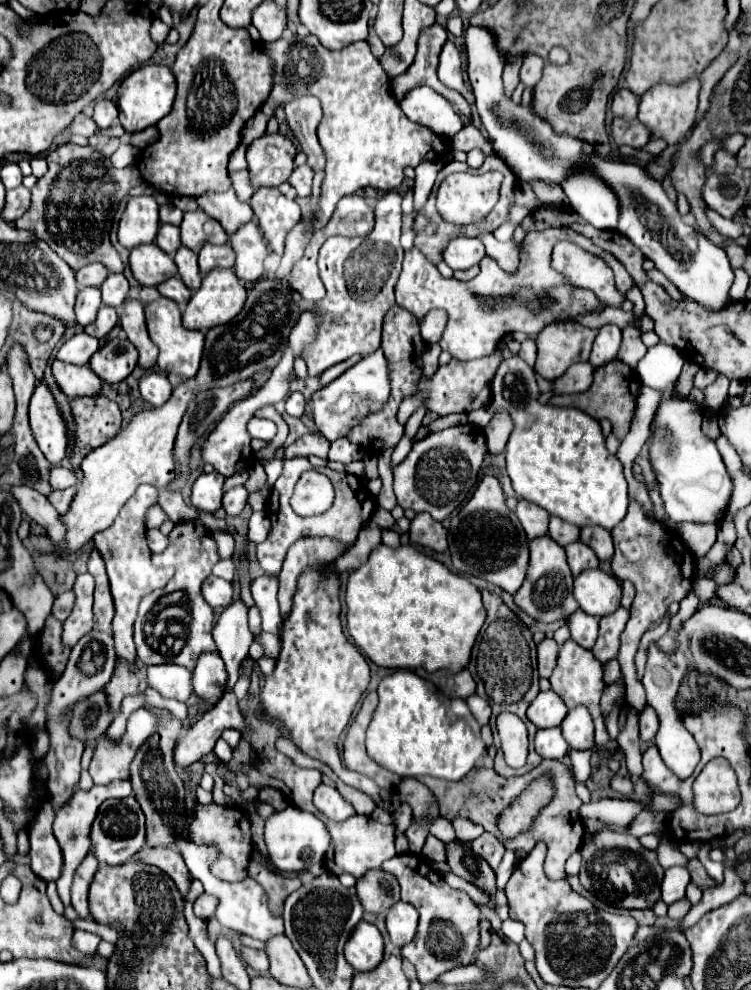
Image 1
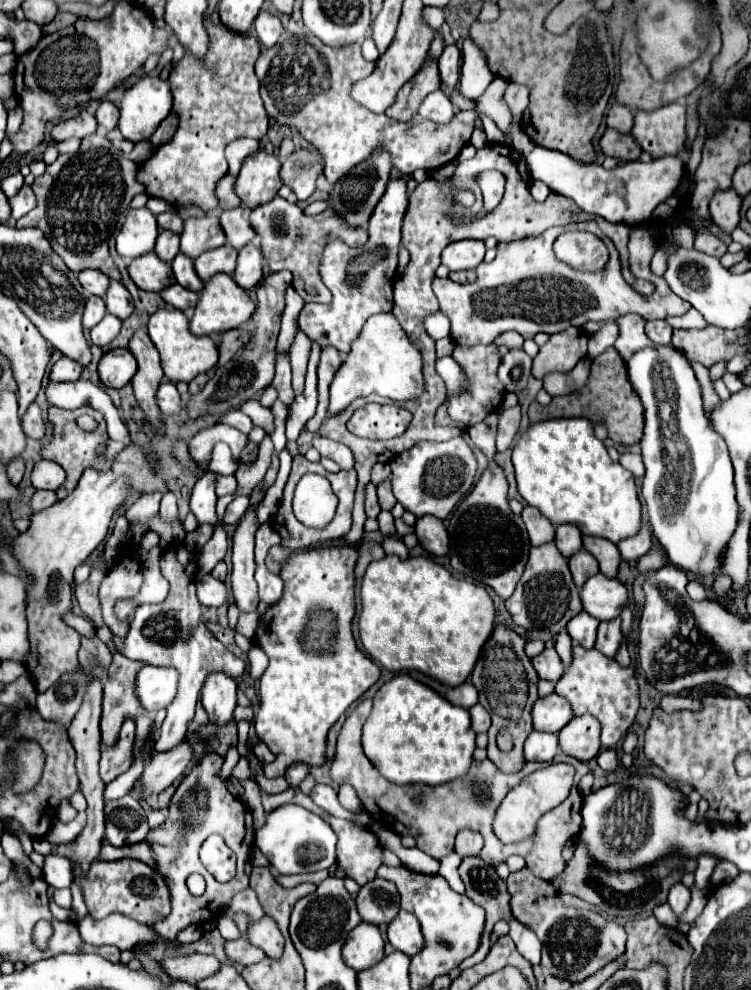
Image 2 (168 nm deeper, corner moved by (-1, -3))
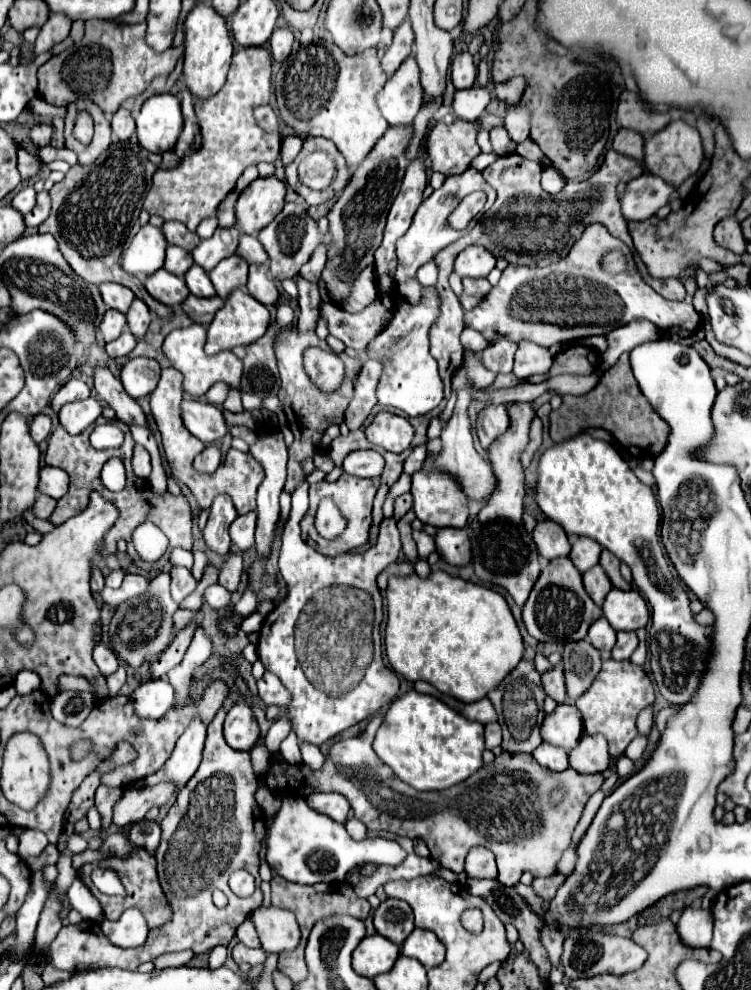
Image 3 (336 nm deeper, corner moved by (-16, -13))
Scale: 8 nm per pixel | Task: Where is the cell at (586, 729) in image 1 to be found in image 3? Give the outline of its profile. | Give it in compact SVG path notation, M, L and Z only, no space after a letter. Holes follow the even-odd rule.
M584 734L578 746L570 752L570 766L580 774L604 772L610 766L608 740L602 734Z

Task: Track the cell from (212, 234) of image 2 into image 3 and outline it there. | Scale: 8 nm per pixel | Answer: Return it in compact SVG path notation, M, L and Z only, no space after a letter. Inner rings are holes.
M218 228L212 238L202 240L196 250L192 250L194 262L202 266L206 272L210 272L220 260L232 256L238 248L238 230L232 228Z

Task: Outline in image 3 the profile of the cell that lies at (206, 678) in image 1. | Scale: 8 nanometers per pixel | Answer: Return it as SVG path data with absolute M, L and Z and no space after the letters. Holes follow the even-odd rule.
M236 702L224 722L224 738L234 750L252 750L258 740L258 724L252 714L252 708L246 702Z

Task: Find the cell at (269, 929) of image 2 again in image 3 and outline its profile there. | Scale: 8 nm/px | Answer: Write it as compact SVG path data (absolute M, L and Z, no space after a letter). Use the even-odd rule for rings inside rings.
M258 908L252 912L262 948L270 954L292 952L300 944L300 926L290 910L282 908Z

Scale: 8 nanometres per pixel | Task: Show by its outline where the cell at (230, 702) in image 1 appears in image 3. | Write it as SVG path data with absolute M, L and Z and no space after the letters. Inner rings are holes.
M160 782L156 786L144 786L140 790L128 788L124 790L122 800L116 804L112 822L116 826L128 826L128 824L140 822L152 806L160 808L172 802L176 794L178 794L178 788L174 782Z

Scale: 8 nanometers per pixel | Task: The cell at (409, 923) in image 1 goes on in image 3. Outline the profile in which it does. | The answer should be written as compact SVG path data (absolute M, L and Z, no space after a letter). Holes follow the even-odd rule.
M424 928L412 930L412 934L402 944L402 954L416 958L424 964L424 968L434 968L444 962L446 948L438 942L434 932L428 932Z

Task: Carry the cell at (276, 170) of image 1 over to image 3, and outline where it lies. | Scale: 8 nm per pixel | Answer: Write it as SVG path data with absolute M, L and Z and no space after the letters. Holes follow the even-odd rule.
M276 176L256 178L236 202L236 224L242 232L254 234L268 226L284 208L286 182Z

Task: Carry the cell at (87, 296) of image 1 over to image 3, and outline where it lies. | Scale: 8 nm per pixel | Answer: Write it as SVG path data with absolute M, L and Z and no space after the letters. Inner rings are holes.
M106 310L98 330L100 330L104 342L112 342L124 332L124 328L126 328L126 316L116 310Z

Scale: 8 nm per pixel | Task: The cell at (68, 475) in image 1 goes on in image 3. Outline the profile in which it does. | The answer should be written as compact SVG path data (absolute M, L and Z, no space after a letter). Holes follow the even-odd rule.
M44 466L40 470L40 484L38 490L42 494L48 494L54 500L60 500L68 492L68 474L60 468Z

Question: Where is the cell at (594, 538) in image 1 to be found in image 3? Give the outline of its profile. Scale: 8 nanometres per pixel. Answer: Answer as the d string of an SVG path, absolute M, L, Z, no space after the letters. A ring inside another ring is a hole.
M602 550L600 554L600 566L604 568L604 572L608 574L608 578L612 580L612 584L620 590L630 590L630 582L626 582L620 574L620 560L610 552L610 550Z

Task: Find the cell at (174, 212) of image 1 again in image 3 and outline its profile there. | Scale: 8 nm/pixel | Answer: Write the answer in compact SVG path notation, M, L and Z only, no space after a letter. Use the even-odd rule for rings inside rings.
M166 222L162 226L162 232L164 232L168 244L176 244L184 250L194 250L200 242L200 236L196 232L190 232L182 222Z

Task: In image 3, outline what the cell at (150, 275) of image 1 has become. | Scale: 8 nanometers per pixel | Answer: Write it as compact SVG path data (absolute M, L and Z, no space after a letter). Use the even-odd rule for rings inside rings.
M164 268L156 270L154 274L150 274L146 278L144 286L146 286L146 290L150 292L152 298L156 298L158 302L162 302L166 306L172 306L172 308L180 306L186 300L186 296L190 294L186 282L182 278L170 274Z

